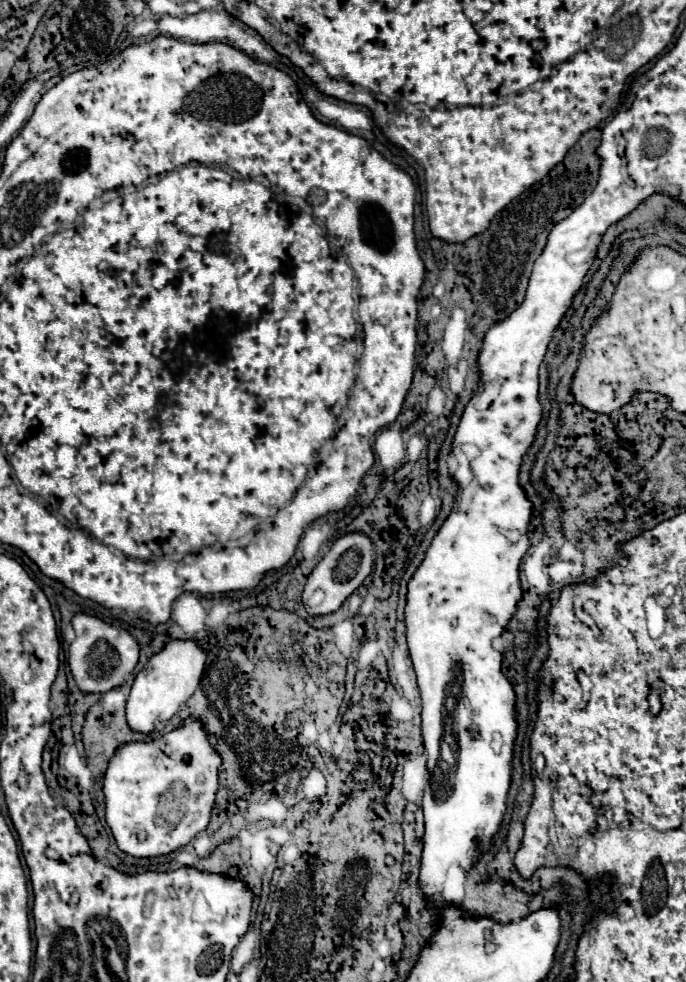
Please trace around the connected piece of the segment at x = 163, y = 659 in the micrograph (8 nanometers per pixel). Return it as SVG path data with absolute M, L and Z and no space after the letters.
M192 640L168 642L162 652L154 654L134 678L134 684L126 702L128 728L138 734L162 732L166 724L180 712L180 708L188 702L188 698L198 688L204 672L204 660L206 660L206 654Z

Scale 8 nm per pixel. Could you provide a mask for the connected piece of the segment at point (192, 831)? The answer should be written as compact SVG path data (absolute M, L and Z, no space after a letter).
M196 718L156 742L134 742L118 748L104 774L106 824L118 848L134 858L166 856L184 848L208 826L222 760L212 752Z

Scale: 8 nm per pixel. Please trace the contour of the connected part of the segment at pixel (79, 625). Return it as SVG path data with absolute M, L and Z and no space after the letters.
M76 614L72 618L76 640L70 644L68 666L78 684L86 694L104 694L126 684L126 674L130 674L138 664L138 644L122 628L114 628L94 616Z

